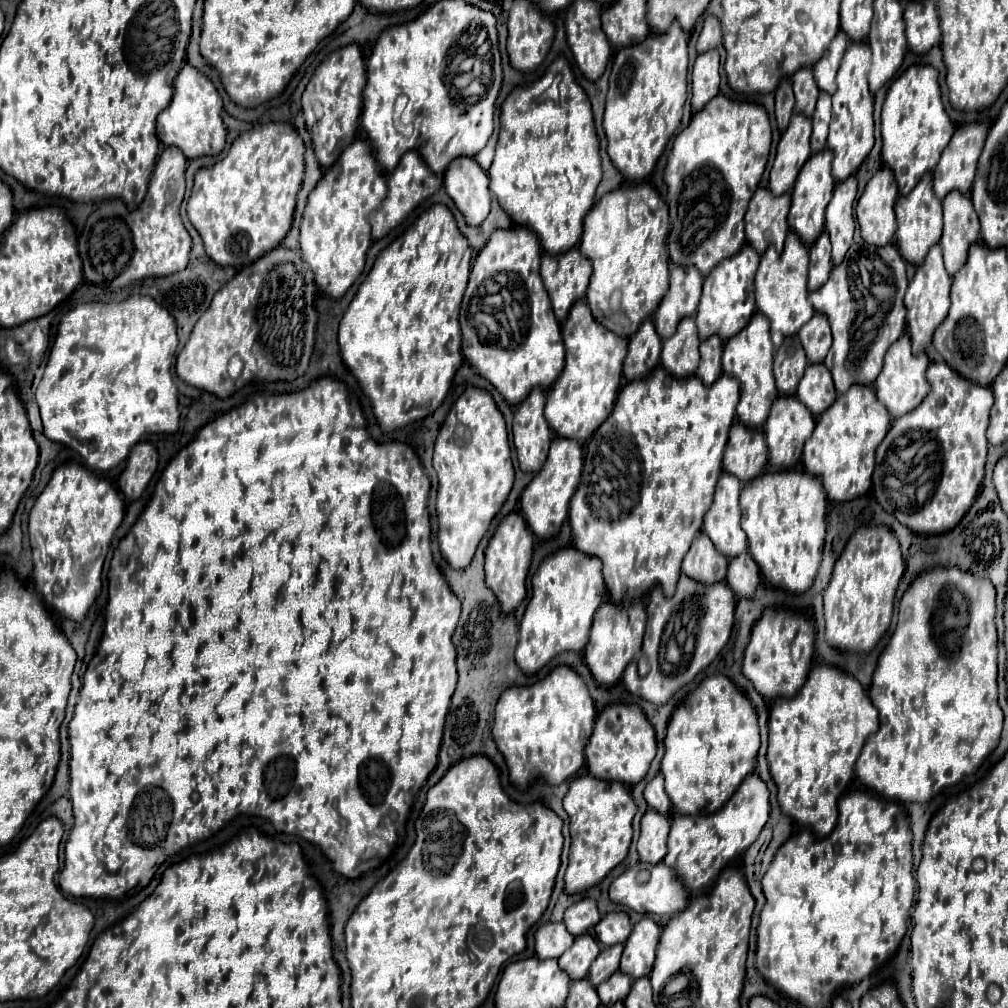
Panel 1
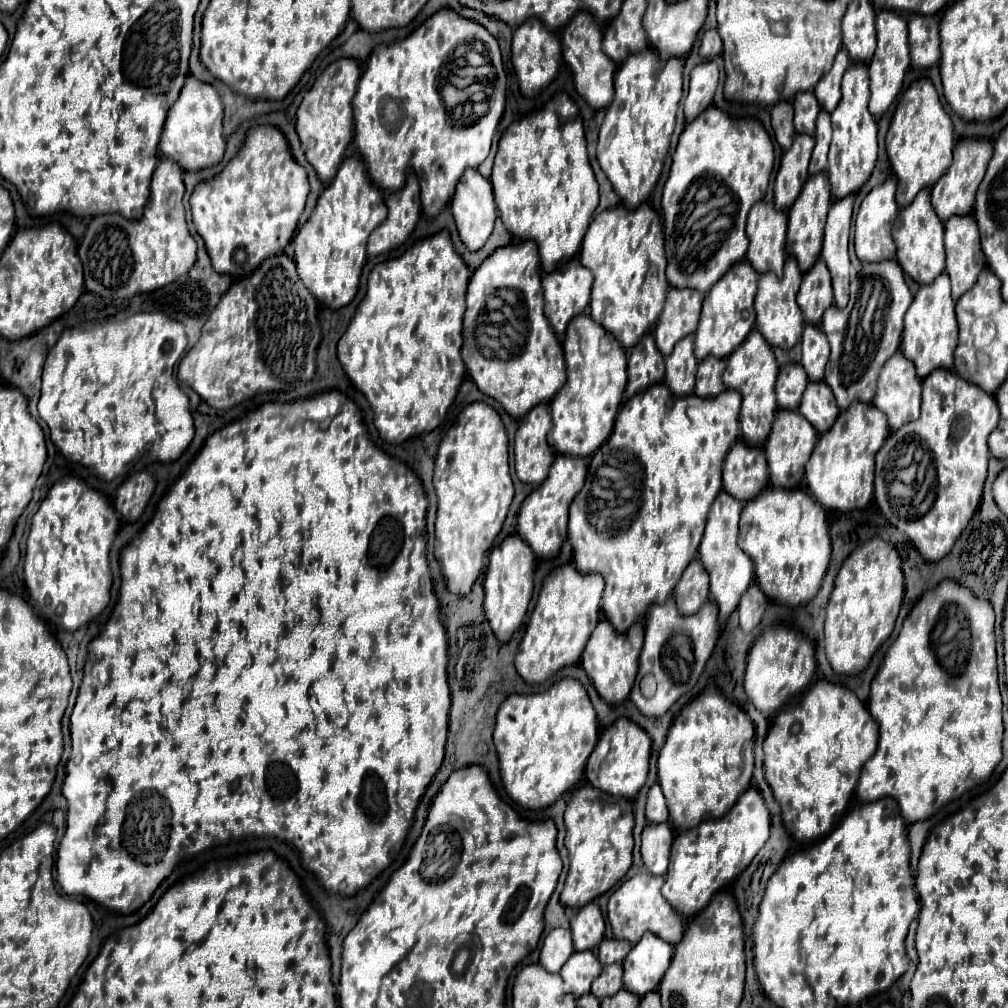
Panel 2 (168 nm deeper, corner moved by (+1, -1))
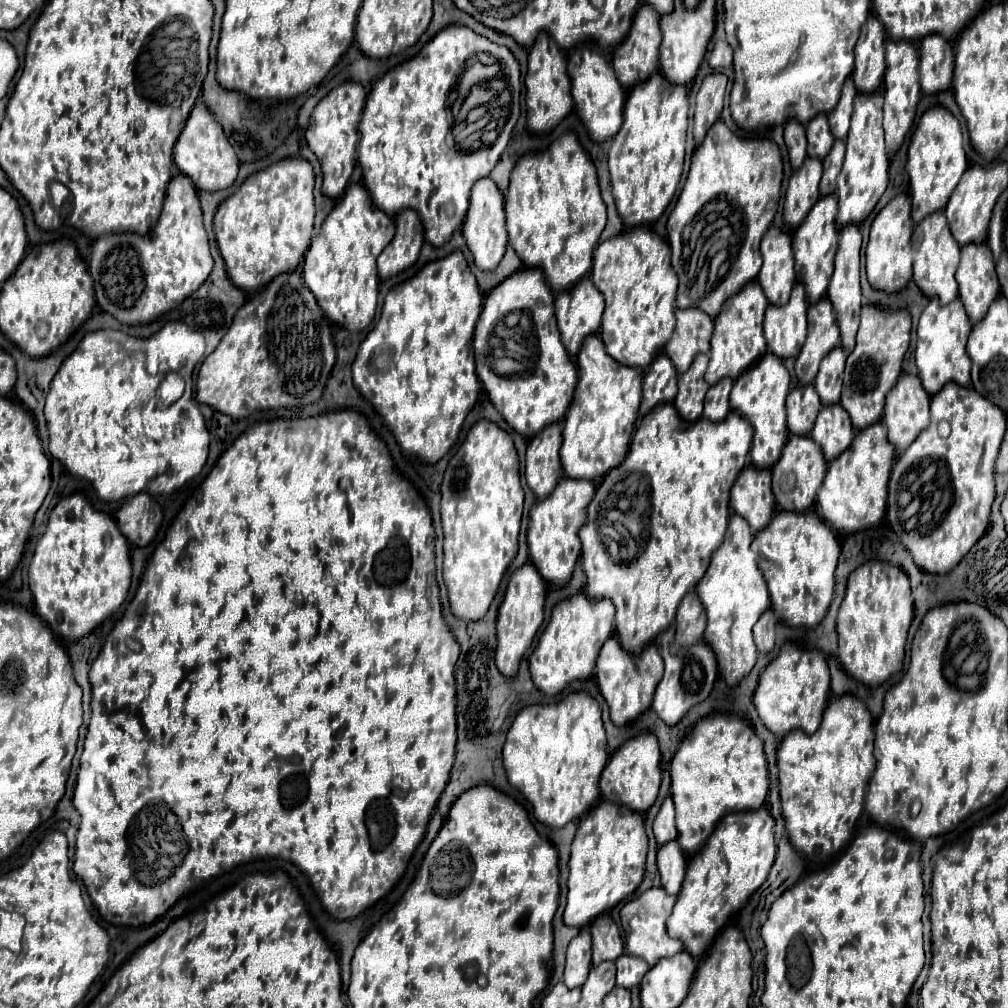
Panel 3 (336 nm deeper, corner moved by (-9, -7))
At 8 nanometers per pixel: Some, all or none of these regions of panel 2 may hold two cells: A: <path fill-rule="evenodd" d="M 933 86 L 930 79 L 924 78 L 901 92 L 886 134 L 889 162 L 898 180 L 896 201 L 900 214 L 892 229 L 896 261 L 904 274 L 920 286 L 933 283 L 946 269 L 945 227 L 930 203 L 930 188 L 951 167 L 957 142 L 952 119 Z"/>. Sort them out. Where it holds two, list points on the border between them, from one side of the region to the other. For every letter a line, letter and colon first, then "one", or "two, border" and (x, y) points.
A: two, border (929, 188), (925, 187), (910, 203), (900, 210)

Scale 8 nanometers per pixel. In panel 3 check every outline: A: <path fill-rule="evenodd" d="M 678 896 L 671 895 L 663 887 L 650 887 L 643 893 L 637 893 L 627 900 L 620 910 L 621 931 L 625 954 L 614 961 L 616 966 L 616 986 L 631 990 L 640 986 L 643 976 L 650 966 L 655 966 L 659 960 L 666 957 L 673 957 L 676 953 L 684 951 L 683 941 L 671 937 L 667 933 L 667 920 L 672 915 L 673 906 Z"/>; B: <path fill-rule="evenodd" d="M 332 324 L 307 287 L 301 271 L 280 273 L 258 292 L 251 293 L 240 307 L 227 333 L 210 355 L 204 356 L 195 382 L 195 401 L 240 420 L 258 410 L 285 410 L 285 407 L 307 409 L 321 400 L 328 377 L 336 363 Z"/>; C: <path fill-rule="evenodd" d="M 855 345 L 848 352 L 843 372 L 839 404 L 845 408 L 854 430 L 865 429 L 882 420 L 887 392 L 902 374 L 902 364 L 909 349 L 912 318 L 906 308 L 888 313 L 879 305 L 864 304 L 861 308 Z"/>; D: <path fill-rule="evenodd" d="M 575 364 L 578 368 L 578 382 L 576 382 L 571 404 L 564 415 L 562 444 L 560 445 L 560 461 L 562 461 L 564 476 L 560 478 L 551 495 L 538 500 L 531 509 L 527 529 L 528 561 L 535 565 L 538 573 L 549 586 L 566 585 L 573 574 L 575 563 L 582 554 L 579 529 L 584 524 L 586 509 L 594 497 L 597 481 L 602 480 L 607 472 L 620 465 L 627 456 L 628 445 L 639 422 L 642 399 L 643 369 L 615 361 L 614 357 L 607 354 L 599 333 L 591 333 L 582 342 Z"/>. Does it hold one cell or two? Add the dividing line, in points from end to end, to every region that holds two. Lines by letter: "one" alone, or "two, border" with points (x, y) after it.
A: two, border (625, 953), (639, 956), (650, 965)
B: one
C: one
D: two, border (564, 476), (587, 478), (596, 482)

